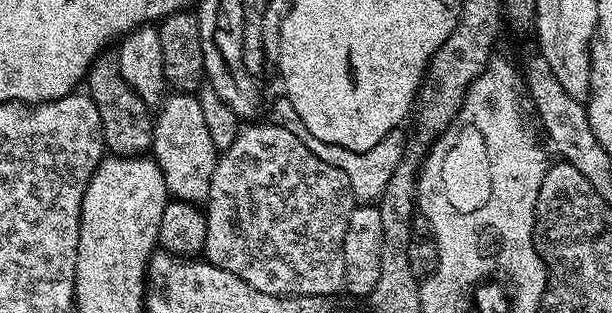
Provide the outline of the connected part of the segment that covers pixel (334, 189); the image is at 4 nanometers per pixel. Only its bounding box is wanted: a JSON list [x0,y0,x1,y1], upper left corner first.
[203,124,355,297]

